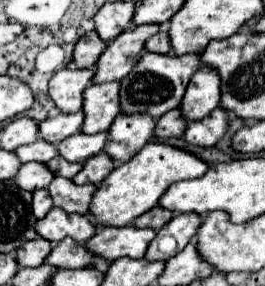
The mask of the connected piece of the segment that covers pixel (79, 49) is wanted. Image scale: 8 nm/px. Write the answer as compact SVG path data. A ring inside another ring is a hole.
M89 31L85 33L79 43L75 45L75 53L73 53L73 63L77 67L95 67L97 59L101 57L101 53L105 51L107 41L99 39L97 31Z

